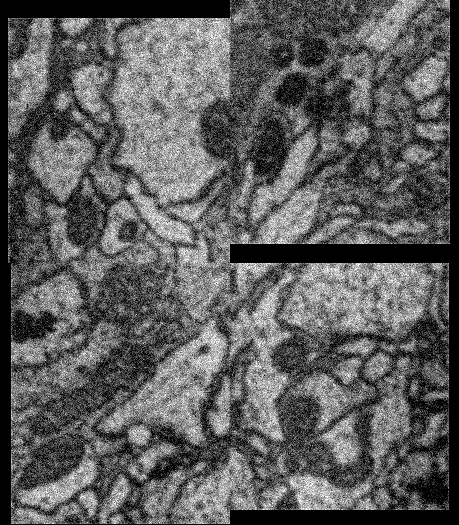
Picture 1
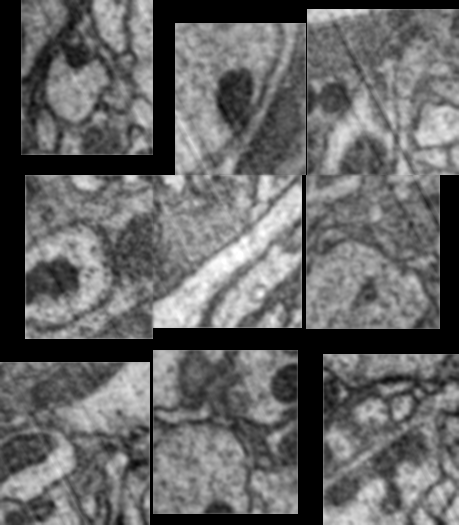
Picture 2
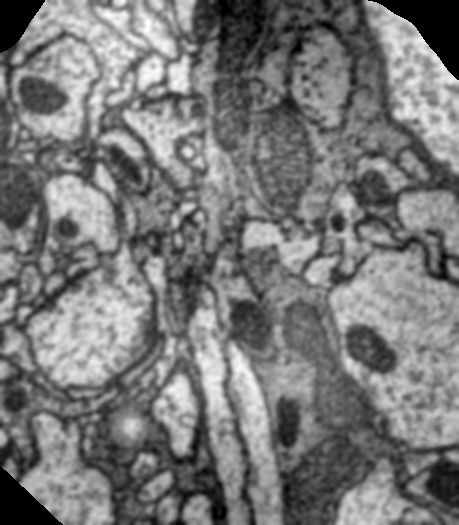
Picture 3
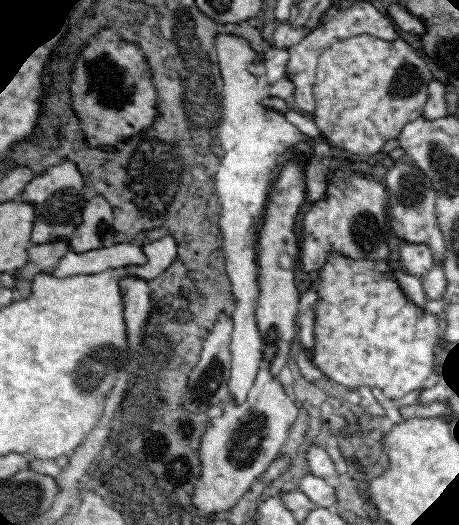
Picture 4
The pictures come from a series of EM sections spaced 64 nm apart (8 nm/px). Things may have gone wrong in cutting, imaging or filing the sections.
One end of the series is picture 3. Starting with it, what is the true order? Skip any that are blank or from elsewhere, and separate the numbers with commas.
3, 1, 4, 2

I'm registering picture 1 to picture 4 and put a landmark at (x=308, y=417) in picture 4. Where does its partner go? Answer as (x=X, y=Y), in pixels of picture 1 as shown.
(x=373, y=177)

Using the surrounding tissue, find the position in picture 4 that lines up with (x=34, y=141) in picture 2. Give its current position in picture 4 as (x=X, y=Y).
(x=8, y=171)

